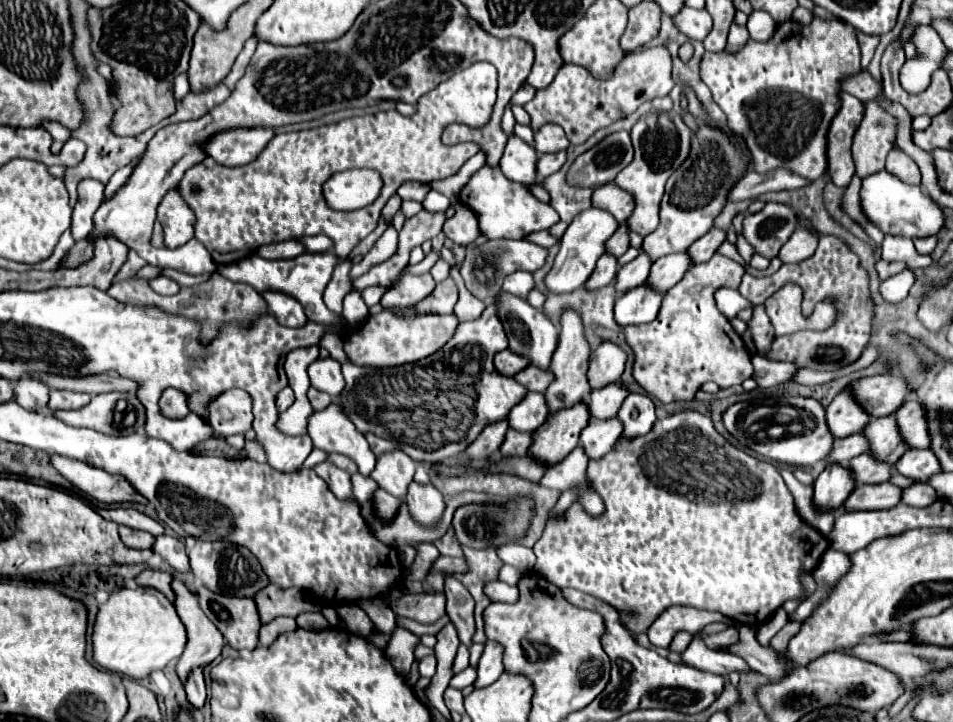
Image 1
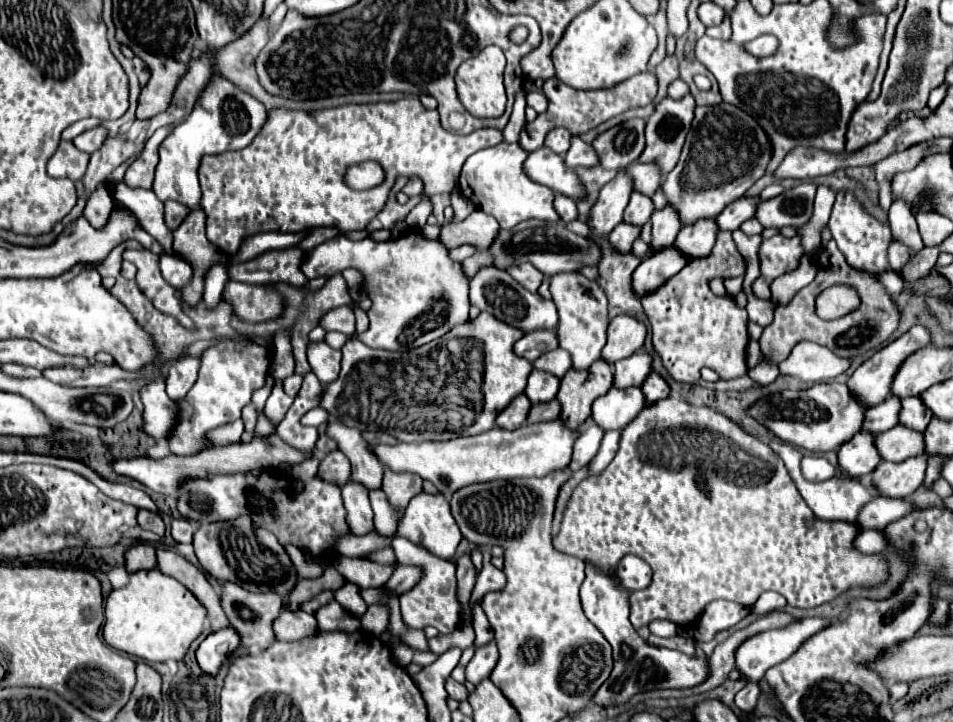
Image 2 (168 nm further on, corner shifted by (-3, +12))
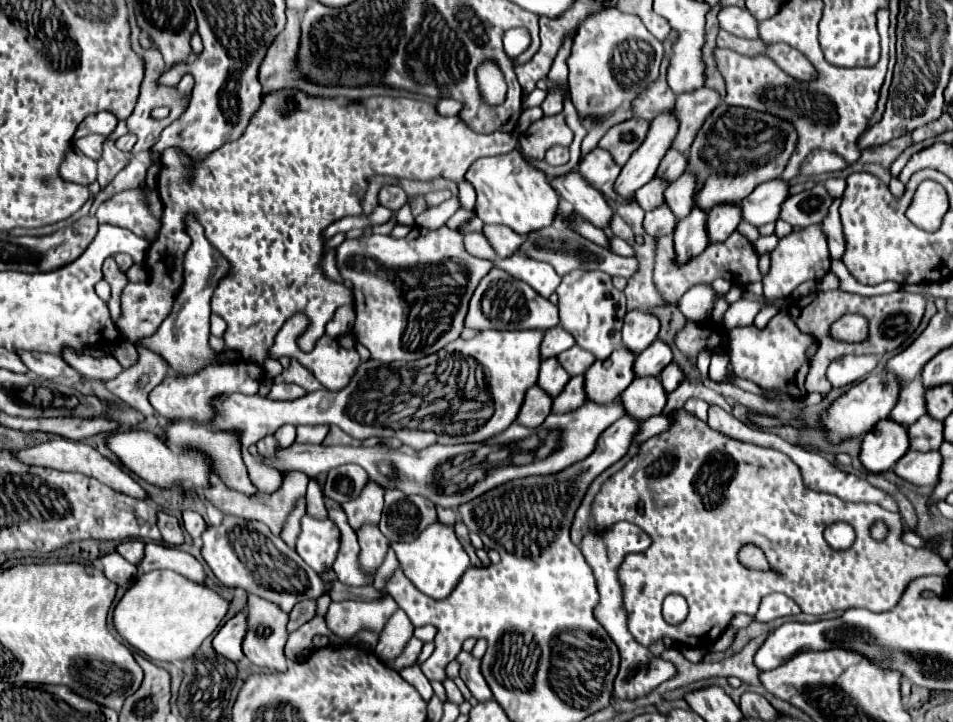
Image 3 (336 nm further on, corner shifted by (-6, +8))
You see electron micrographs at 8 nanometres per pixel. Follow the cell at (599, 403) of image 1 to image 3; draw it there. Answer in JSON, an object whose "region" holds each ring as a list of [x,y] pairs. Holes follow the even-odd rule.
{"region":[[[655,339],[649,349],[645,349],[643,353],[637,355],[637,359],[635,359],[635,375],[637,377],[659,375],[671,361],[673,361],[671,347],[665,341]]]}

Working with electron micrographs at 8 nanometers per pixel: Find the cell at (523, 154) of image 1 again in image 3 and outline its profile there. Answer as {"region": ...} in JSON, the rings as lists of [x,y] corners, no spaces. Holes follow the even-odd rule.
{"region":[[[567,173],[551,181],[555,191],[573,205],[573,209],[591,225],[605,229],[613,219],[613,209],[607,205],[601,191],[591,187],[579,173]]]}

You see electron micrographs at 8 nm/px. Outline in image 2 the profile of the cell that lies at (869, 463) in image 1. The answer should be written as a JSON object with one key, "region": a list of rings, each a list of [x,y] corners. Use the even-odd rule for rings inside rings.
{"region":[[[900,425],[876,435],[874,445],[878,447],[878,453],[882,455],[882,459],[892,463],[902,463],[902,459],[910,459],[914,455],[924,455],[922,433]]]}

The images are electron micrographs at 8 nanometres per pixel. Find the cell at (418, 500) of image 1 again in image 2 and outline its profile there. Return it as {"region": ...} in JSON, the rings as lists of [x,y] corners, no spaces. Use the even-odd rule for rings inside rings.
{"region":[[[420,491],[420,495],[416,495],[414,499],[410,499],[408,503],[408,509],[406,509],[406,515],[404,519],[398,523],[398,529],[394,533],[396,535],[402,535],[406,539],[410,539],[412,543],[420,543],[424,545],[430,553],[442,557],[442,559],[450,559],[462,539],[460,535],[460,529],[450,513],[450,503],[446,499],[446,495],[442,493],[436,493],[436,495],[430,495],[426,491]]]}

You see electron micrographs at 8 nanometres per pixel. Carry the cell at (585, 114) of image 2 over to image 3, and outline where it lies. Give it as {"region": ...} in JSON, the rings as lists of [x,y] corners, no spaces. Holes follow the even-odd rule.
{"region":[[[563,115],[541,117],[539,121],[531,123],[529,129],[519,137],[519,145],[523,151],[535,159],[543,159],[547,149],[553,145],[569,147],[573,141],[573,131],[565,125]]]}

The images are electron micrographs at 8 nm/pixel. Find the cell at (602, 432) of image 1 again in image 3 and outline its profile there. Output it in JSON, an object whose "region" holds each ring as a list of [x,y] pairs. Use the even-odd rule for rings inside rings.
{"region":[[[635,377],[619,399],[629,415],[633,415],[639,421],[645,421],[653,415],[663,413],[667,393],[661,387],[659,377]]]}

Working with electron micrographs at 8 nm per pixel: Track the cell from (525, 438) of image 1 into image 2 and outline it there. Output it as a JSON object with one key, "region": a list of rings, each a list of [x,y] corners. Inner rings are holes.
{"region":[[[552,399],[550,403],[532,405],[526,423],[544,423],[544,421],[550,421],[550,419],[558,419],[558,415],[560,415],[560,405],[558,405],[556,399]]]}

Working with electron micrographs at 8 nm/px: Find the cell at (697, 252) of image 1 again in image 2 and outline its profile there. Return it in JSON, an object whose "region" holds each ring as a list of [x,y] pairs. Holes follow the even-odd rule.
{"region":[[[758,197],[756,199],[736,199],[734,203],[730,203],[730,207],[726,207],[726,211],[722,211],[722,215],[718,215],[716,223],[718,223],[718,231],[734,231],[738,229],[746,219],[754,217],[758,205]]]}

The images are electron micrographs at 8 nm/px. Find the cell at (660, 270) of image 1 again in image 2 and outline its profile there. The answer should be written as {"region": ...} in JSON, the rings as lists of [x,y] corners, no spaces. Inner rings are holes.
{"region":[[[702,219],[694,225],[682,227],[678,239],[674,241],[674,247],[678,247],[682,255],[688,255],[688,259],[698,259],[712,251],[714,241],[716,241],[716,221]]]}

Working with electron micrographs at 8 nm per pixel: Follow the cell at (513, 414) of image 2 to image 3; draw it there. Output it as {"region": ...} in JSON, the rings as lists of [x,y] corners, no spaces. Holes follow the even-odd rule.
{"region":[[[533,385],[525,395],[525,403],[519,411],[517,423],[525,427],[539,427],[551,413],[551,405],[553,405],[553,399],[539,385]]]}

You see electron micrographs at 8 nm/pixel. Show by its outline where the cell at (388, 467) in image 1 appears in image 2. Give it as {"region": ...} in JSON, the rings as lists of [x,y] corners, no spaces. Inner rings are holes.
{"region":[[[386,467],[382,479],[382,491],[388,495],[394,507],[400,507],[404,511],[408,501],[422,491],[422,477],[414,473],[396,473]]]}

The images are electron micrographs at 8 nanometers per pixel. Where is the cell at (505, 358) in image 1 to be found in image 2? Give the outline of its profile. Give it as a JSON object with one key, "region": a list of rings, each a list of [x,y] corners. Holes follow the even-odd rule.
{"region":[[[532,331],[514,343],[514,353],[518,357],[534,361],[542,353],[552,351],[556,347],[558,347],[558,339],[556,339],[554,331]]]}

